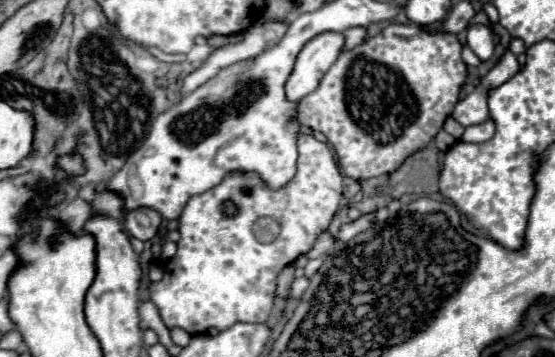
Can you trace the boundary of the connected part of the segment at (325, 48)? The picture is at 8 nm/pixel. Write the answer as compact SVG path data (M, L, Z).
M324 32L312 38L298 54L294 70L286 80L286 98L300 102L306 94L314 92L322 76L340 56L344 36L338 32Z

